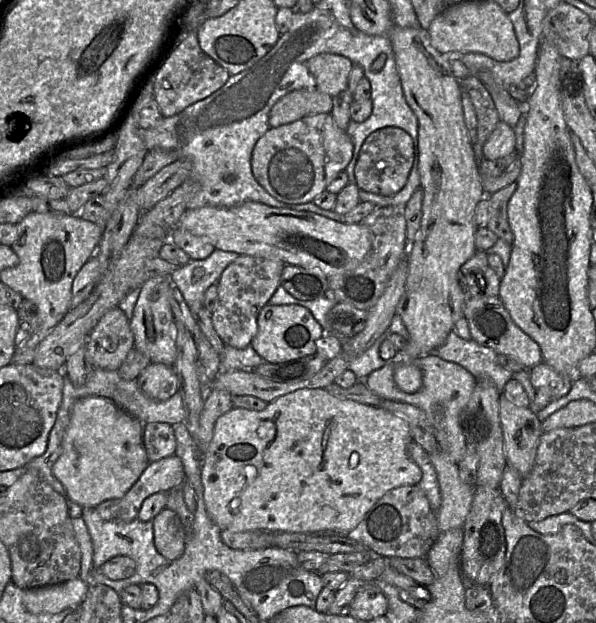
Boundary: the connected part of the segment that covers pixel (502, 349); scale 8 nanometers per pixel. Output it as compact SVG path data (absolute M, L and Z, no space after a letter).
M500 296L467 297L463 317L468 322L472 340L493 349L498 355L510 355L530 370L543 361L539 345L512 320Z

